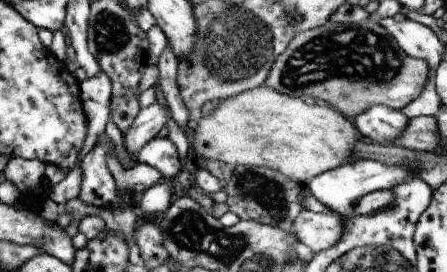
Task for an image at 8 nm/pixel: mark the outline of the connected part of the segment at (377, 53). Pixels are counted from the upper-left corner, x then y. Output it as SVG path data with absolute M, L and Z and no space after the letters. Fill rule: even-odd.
M370 19L361 23L326 22L324 26L299 32L276 58L265 85L280 94L328 104L353 119L370 106L389 106L401 111L415 101L430 76L430 66L408 56L394 36Z

